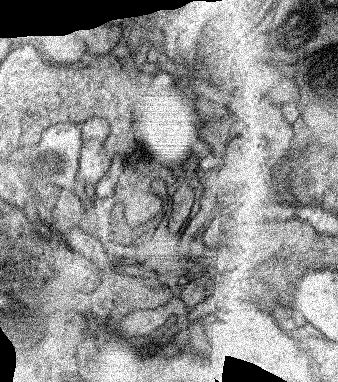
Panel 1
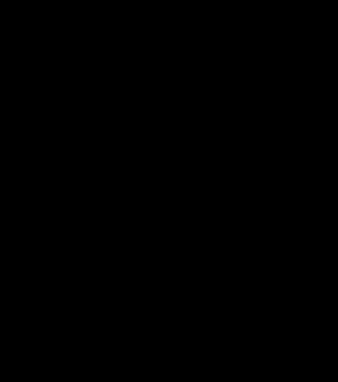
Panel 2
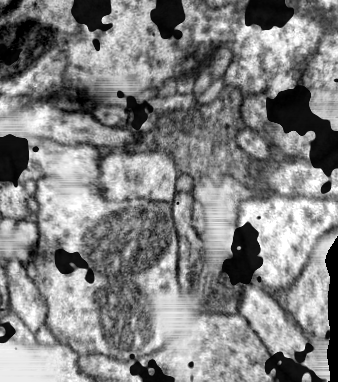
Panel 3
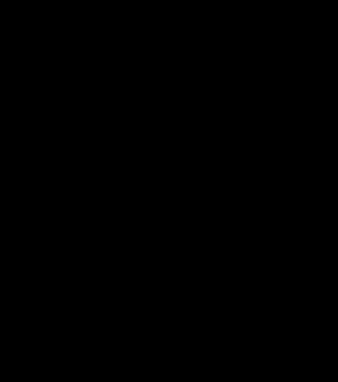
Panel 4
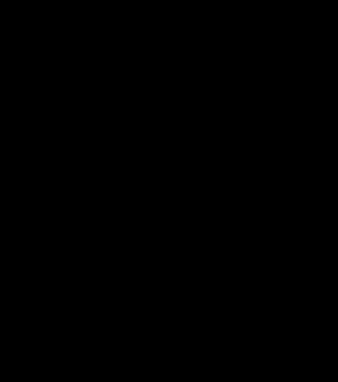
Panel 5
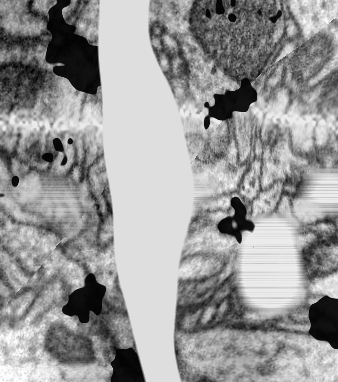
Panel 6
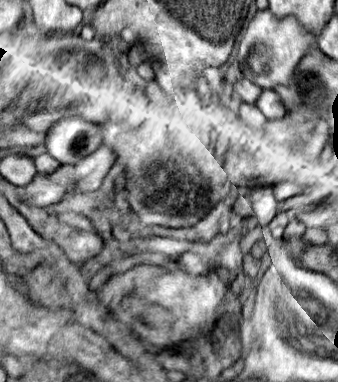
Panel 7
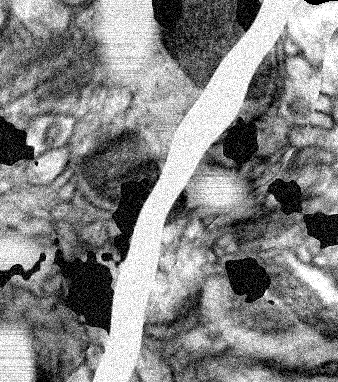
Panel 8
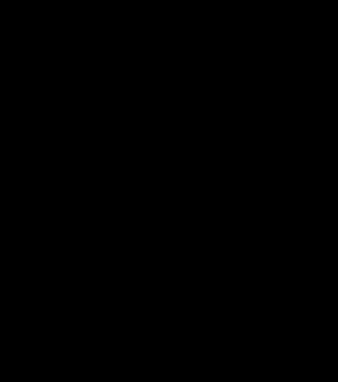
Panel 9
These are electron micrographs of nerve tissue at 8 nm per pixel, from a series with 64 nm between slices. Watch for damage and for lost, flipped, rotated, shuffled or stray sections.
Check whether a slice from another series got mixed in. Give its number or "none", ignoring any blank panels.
3

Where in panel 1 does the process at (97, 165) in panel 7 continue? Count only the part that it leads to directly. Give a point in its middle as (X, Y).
(95, 162)

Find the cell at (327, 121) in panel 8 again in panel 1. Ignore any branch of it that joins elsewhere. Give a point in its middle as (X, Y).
(281, 136)

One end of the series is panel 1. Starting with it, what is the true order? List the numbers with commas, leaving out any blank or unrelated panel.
1, 6, 7, 8

